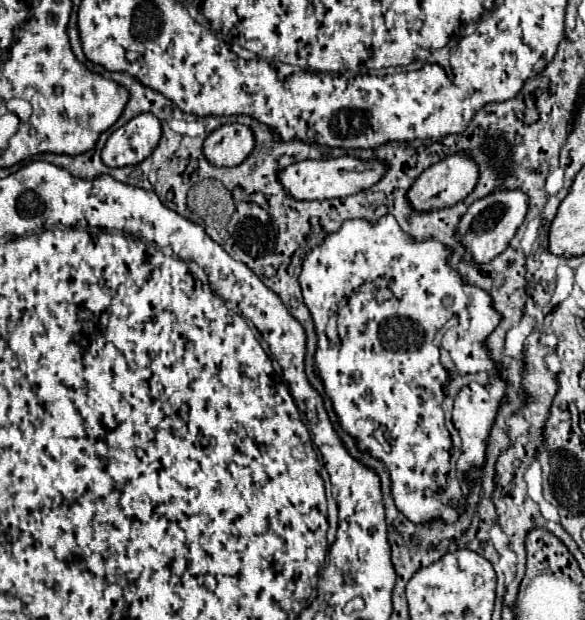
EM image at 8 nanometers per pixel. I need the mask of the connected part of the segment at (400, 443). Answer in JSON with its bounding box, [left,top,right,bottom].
[298,215,506,525]

